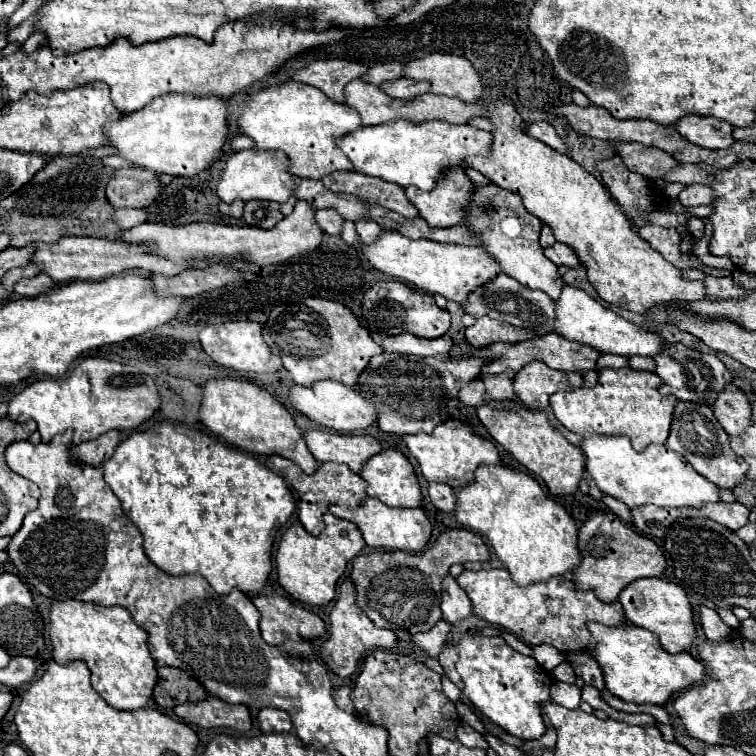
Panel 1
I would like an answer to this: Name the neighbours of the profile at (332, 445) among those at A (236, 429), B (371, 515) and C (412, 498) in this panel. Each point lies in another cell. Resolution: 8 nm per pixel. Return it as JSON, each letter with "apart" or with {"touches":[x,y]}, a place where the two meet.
{"A":{"touches":[309,449]},"B":"apart","C":{"touches":[368,459]}}

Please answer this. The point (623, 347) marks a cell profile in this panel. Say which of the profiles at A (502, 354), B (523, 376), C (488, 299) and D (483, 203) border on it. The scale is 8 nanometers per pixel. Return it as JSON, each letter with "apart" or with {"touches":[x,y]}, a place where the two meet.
{"A":{"touches":[579,341]},"B":"apart","C":{"touches":[555,316]},"D":{"touches":[560,293]}}

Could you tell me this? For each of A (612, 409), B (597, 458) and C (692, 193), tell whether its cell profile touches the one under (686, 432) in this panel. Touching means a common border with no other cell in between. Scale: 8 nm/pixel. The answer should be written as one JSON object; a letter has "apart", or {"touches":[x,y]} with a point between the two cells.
{"A":{"touches":[671,421]},"B":{"touches":[691,465]},"C":"apart"}

